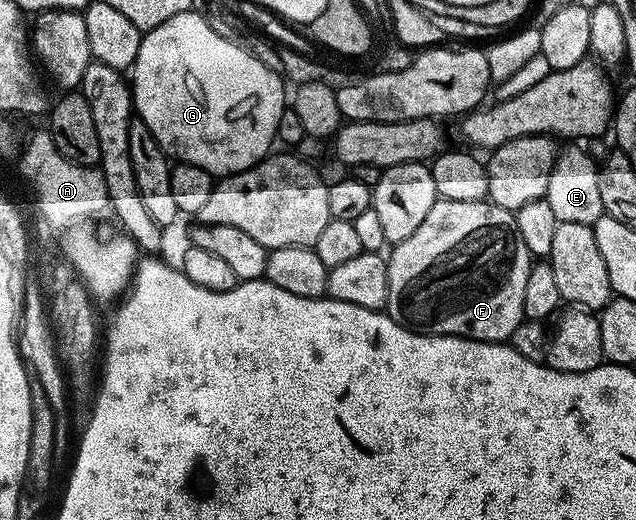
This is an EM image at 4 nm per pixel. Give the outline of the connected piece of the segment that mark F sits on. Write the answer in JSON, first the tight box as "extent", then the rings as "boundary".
{"extent":[387,198,531,343],"boundary":[[[438,198],[431,213],[423,217],[419,229],[407,241],[392,244],[388,252],[387,313],[401,327],[423,335],[454,335],[460,339],[477,339],[481,343],[505,343],[512,340],[515,329],[525,319],[523,293],[531,256],[523,237],[519,237],[514,212],[485,199],[451,201]]]}

